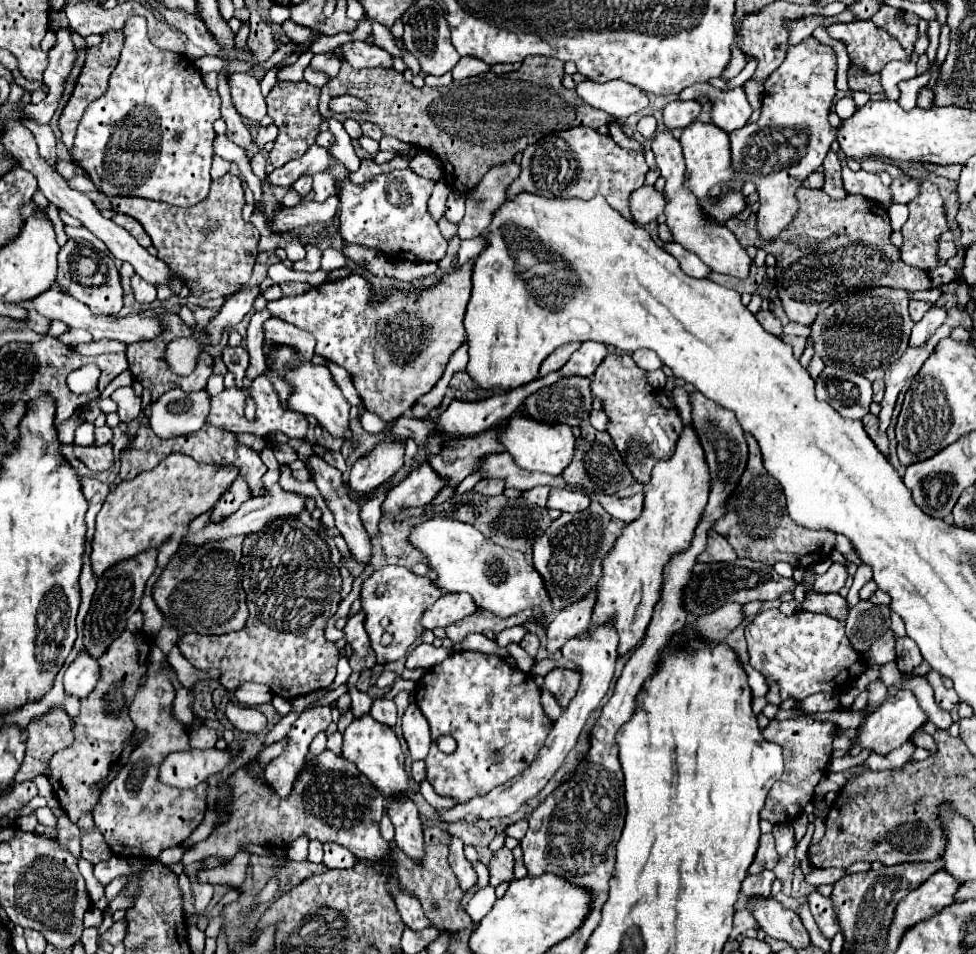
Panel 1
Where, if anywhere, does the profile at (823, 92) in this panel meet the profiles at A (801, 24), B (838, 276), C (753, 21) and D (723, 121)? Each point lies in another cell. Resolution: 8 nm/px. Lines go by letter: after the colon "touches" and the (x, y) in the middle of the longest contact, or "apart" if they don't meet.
A: touches (801, 41)
B: touches (785, 227)
C: touches (778, 66)
D: touches (738, 128)

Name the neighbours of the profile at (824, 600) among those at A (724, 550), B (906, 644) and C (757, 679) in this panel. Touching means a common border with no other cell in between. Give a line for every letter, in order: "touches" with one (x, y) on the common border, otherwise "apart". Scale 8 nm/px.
A: apart
B: apart
C: apart

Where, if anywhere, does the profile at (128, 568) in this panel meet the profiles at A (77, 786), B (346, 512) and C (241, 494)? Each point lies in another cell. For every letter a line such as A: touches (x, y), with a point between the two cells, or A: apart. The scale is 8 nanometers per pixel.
A: touches (110, 644)
B: apart
C: apart

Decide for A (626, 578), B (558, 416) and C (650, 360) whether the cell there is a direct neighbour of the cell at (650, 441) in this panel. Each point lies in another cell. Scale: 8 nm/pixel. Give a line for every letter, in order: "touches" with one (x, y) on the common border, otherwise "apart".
A: touches (666, 458)
B: touches (590, 388)
C: touches (637, 364)

